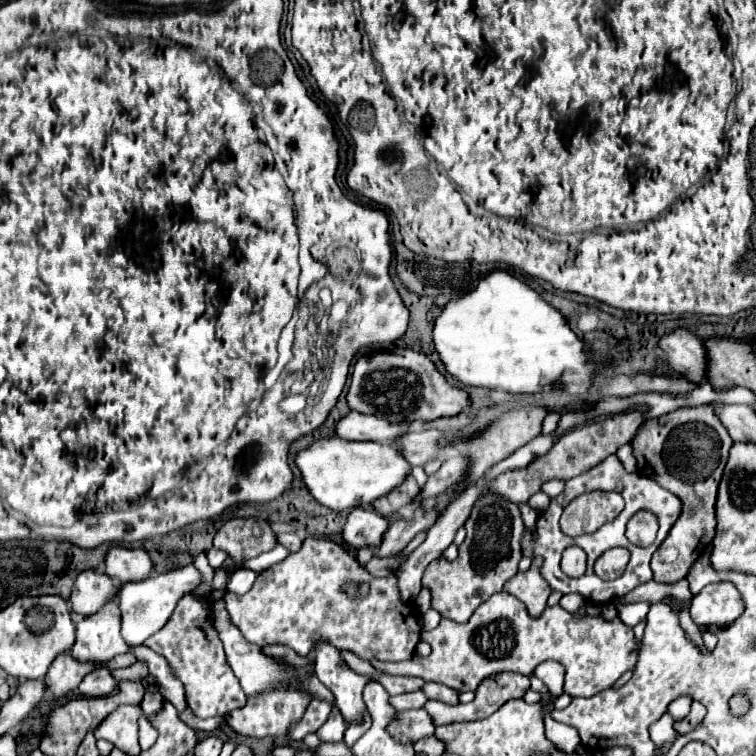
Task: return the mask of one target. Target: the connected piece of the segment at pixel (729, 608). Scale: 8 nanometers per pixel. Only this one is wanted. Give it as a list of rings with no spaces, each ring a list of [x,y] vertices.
[[[718,582],[704,586],[702,592],[692,598],[690,614],[698,626],[732,624],[732,620],[744,612],[742,604],[744,602],[732,582]]]

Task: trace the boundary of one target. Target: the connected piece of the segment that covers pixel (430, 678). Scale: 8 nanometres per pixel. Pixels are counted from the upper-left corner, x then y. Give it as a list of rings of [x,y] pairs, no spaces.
[[[504,590],[480,604],[468,622],[440,620],[434,630],[422,632],[422,636],[426,636],[426,642],[432,646],[428,658],[412,658],[400,664],[372,660],[374,668],[392,676],[418,676],[426,682],[438,682],[458,692],[466,692],[476,690],[488,676],[500,672],[530,676],[540,662],[556,660],[566,671],[564,692],[572,698],[588,698],[610,688],[638,658],[638,644],[632,636],[632,628],[620,618],[604,620],[602,616],[580,616],[570,614],[560,606],[548,606],[534,618],[520,600]]]

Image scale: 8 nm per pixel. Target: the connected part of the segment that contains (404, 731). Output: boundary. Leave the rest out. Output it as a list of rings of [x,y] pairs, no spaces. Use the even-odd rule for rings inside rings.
[[[420,708],[420,710],[404,710],[398,712],[396,716],[396,724],[392,724],[392,736],[396,736],[398,740],[418,740],[420,736],[430,736],[434,734],[434,720],[430,718],[430,714]]]

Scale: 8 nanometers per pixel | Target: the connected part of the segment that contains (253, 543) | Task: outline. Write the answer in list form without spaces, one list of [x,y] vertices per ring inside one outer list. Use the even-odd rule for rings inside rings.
[[[232,518],[216,534],[214,546],[224,550],[236,566],[272,550],[278,544],[274,530],[266,520],[258,518]]]

